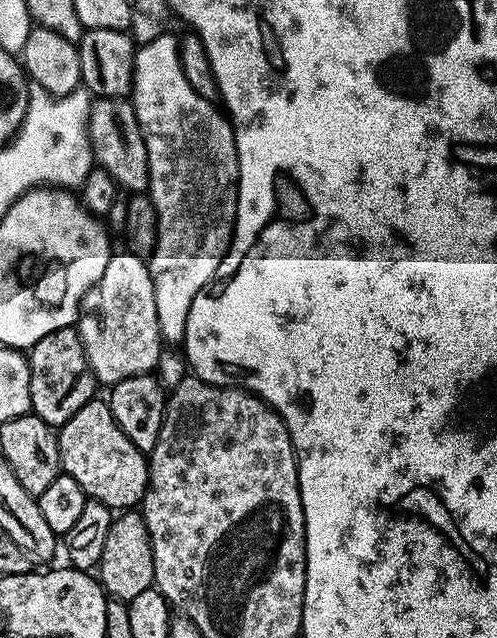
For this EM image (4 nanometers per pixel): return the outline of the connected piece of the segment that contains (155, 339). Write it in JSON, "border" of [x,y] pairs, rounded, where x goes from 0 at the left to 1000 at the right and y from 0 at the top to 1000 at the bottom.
{"border":[[[229,397],[191,450],[195,487],[161,494],[151,516],[163,525],[171,563],[197,600],[225,608],[239,596],[318,578],[328,550],[320,514],[320,489],[312,483],[312,445],[304,439],[300,412],[276,398]]]}

